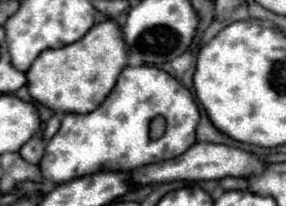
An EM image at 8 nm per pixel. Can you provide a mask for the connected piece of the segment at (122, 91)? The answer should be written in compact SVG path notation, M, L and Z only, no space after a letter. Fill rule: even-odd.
M148 65L124 67L112 93L104 99L104 103L98 109L94 109L92 113L86 113L86 115L68 113L62 117L60 131L48 141L44 157L40 161L42 177L60 185L60 183L68 183L68 181L78 179L78 177L86 177L90 173L126 171L126 169L138 169L142 165L174 159L174 157L182 155L190 145L194 145L194 141L196 141L194 131L198 125L198 119L200 119L200 111L192 99L192 93L184 85L180 85L172 75L168 75L162 69L148 67ZM156 115L164 115L168 125L166 125L164 135L160 139L152 141L148 131L150 131L150 121Z

